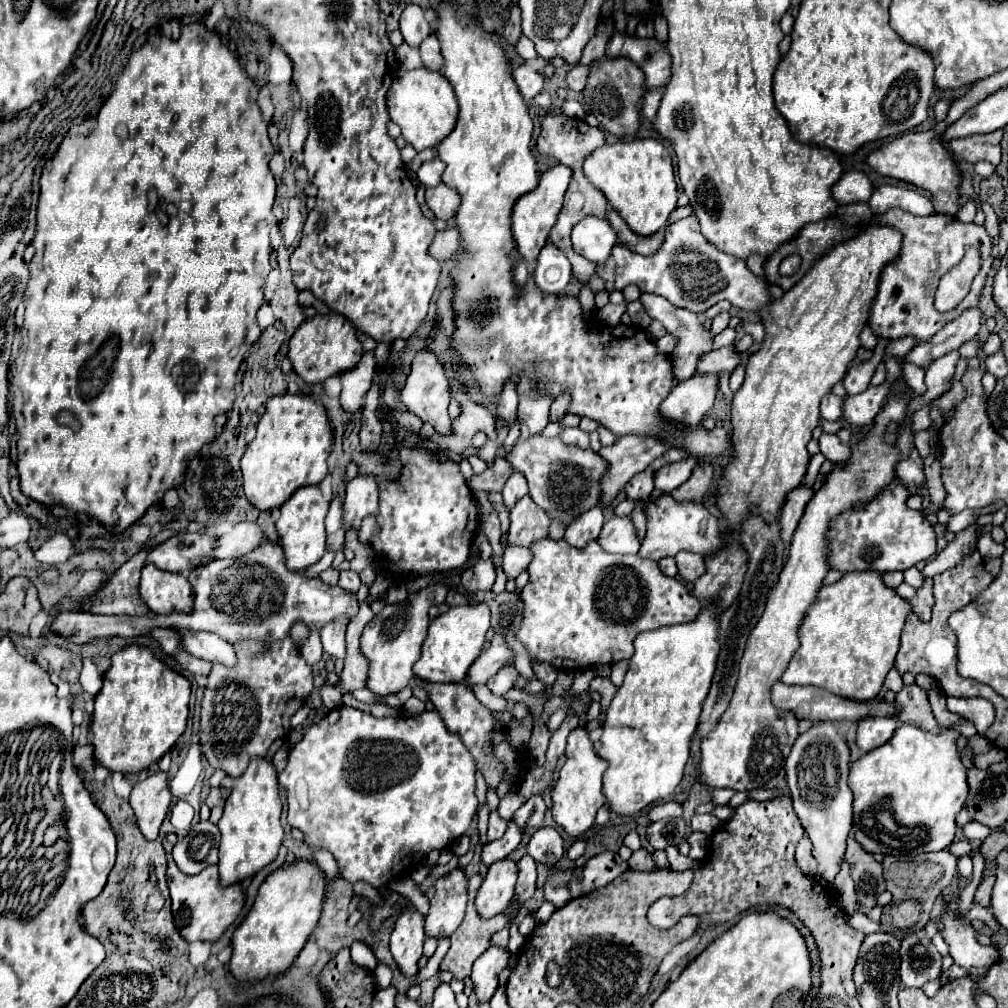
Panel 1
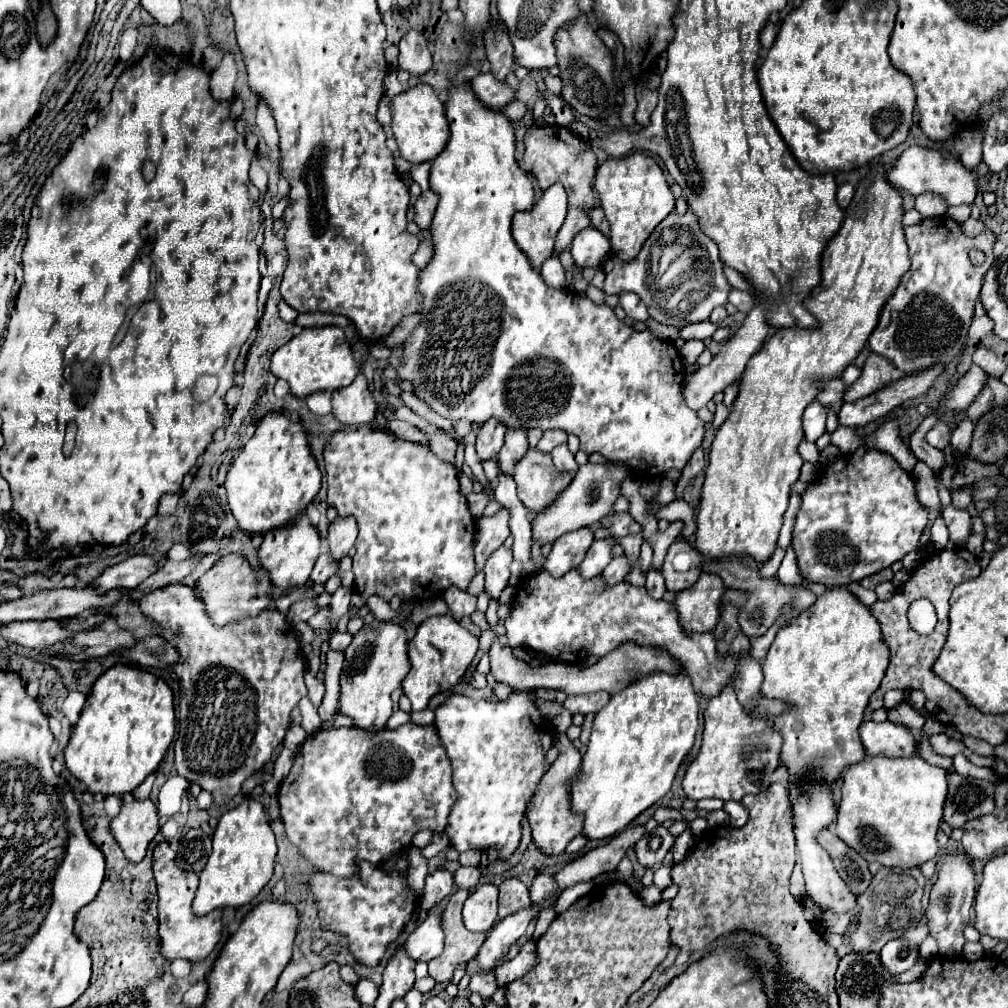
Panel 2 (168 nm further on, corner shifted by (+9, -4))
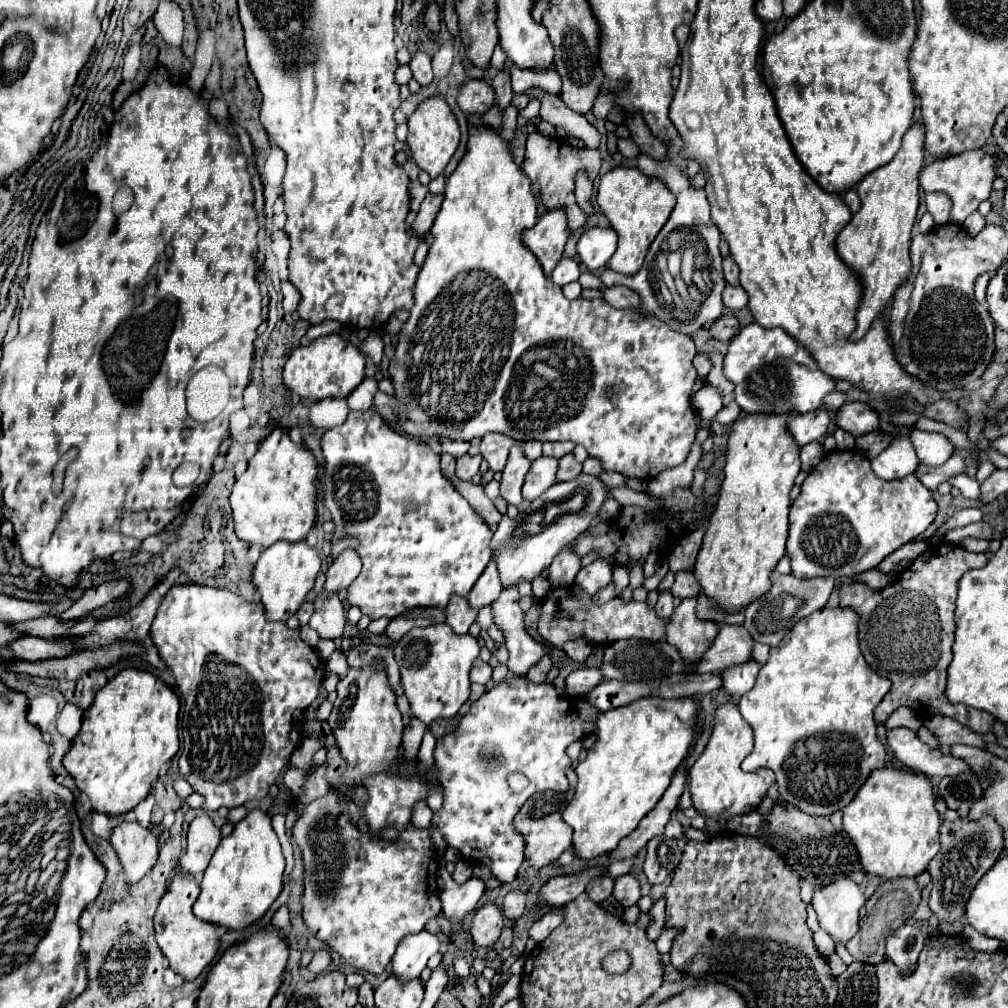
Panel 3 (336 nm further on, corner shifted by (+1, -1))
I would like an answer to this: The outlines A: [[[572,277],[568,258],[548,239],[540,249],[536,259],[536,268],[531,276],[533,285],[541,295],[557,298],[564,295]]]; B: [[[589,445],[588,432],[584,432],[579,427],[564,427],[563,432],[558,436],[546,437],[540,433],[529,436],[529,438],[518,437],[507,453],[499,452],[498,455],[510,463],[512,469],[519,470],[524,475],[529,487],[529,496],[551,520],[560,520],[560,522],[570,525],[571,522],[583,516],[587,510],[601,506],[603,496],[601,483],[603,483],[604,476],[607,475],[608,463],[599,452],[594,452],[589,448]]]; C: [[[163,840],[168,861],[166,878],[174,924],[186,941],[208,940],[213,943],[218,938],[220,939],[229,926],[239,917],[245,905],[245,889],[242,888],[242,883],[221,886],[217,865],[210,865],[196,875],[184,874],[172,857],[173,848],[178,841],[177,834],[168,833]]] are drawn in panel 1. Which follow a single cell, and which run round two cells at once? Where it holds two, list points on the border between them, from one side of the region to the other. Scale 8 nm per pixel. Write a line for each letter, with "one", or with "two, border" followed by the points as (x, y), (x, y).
A: one
B: two, border (559, 435), (565, 443), (588, 448)
C: one

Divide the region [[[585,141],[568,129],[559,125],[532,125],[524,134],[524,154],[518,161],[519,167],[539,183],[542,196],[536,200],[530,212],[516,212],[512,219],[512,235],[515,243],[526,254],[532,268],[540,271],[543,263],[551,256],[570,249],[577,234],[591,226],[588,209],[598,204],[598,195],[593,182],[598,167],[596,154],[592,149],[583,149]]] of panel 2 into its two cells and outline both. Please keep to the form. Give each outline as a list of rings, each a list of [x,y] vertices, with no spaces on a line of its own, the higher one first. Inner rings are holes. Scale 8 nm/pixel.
[[[532,125],[524,134],[524,154],[518,161],[519,167],[539,183],[542,191],[547,191],[553,184],[560,183],[566,191],[568,205],[562,229],[555,239],[554,253],[570,249],[577,234],[591,226],[588,209],[598,204],[598,195],[593,182],[598,167],[596,154],[592,149],[583,149],[585,141],[568,129],[559,125]]]
[[[560,183],[553,184],[542,196],[536,200],[530,212],[516,212],[512,219],[512,235],[515,243],[526,254],[532,268],[540,271],[543,263],[554,256],[555,239],[565,221],[568,199],[564,186]]]

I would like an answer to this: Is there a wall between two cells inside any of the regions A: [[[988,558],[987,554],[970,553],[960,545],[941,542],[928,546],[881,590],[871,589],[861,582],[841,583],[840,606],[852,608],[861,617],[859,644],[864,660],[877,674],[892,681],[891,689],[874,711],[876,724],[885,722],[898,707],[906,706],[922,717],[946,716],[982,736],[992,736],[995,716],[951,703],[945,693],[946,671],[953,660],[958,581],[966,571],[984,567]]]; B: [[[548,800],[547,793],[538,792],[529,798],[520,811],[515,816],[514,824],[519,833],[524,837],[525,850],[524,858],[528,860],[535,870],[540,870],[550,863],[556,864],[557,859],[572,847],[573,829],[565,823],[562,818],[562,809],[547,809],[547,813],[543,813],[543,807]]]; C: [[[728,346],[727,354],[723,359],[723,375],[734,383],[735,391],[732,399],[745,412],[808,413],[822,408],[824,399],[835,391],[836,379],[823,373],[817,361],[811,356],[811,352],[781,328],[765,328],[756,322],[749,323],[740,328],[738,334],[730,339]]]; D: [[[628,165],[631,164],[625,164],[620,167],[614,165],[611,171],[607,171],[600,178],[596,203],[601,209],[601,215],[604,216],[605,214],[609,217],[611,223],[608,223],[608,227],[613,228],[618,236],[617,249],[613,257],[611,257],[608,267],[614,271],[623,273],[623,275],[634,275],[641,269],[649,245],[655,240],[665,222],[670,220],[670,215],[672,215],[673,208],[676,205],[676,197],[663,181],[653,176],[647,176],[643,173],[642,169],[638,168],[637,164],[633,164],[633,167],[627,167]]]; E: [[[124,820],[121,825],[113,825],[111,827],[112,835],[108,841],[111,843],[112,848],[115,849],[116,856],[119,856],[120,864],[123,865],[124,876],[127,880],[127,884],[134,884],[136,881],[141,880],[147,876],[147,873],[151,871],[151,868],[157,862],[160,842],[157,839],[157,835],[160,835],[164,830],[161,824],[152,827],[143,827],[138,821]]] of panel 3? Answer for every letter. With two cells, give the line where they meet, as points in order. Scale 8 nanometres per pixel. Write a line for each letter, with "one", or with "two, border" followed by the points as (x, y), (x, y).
A: one
B: one
C: one
D: one
E: one

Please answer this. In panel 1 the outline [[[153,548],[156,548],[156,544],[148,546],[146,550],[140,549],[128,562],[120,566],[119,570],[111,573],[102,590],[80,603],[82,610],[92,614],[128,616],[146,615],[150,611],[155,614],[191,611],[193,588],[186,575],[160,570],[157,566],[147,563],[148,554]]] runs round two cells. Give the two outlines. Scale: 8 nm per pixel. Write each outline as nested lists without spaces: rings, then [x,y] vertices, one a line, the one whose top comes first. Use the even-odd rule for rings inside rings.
[[[156,544],[140,549],[119,570],[110,574],[108,582],[92,598],[80,603],[83,611],[101,615],[146,615],[150,609],[139,594],[141,569],[147,563],[148,554]]]
[[[145,563],[141,569],[139,594],[148,609],[155,614],[191,611],[193,588],[186,575]]]

